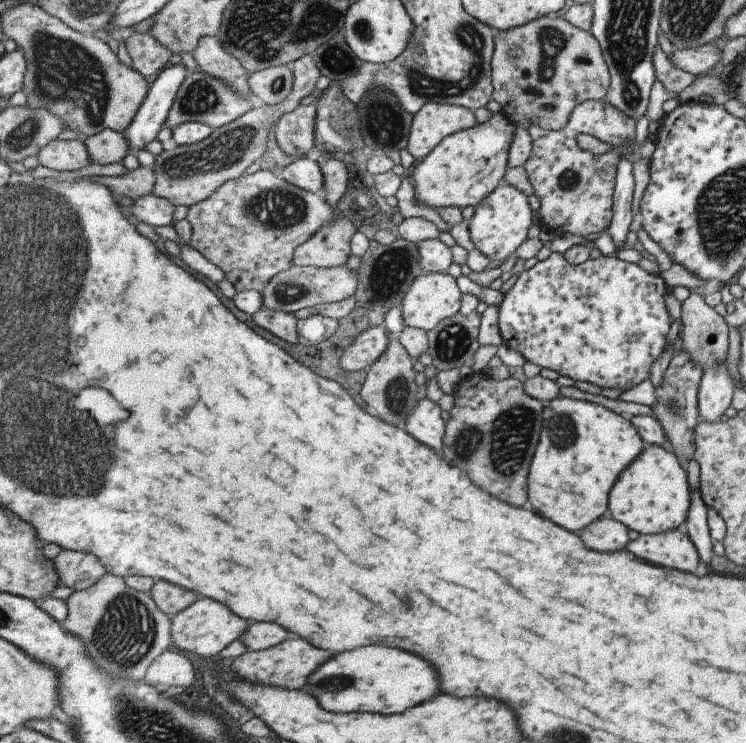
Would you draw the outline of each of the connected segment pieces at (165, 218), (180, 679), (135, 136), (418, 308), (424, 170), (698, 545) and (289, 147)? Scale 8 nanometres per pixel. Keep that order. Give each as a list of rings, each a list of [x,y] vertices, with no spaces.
[[[153,194],[137,198],[131,207],[131,218],[151,227],[173,226],[174,206],[166,199]]]
[[[168,650],[153,660],[143,678],[147,685],[151,684],[157,689],[171,686],[187,689],[194,679],[191,662],[185,656]]]
[[[169,65],[149,84],[148,92],[135,117],[122,131],[129,150],[143,150],[156,138],[169,116],[177,90],[184,80],[184,68],[184,65]]]
[[[423,273],[412,281],[400,302],[400,311],[405,327],[431,331],[440,321],[454,316],[460,310],[462,294],[456,286],[455,278],[446,273]]]
[[[498,112],[493,113],[483,124],[441,139],[427,156],[409,170],[415,202],[431,209],[452,207],[461,210],[467,206],[475,207],[503,183],[514,128],[515,126]]]
[[[690,490],[690,506],[682,527],[694,545],[699,561],[709,565],[712,558],[713,540],[708,534],[706,510],[707,508],[702,503],[698,492],[691,492]]]
[[[315,104],[308,106],[298,105],[292,112],[286,113],[280,117],[274,128],[275,142],[281,152],[287,156],[303,157],[314,146],[314,117]]]

